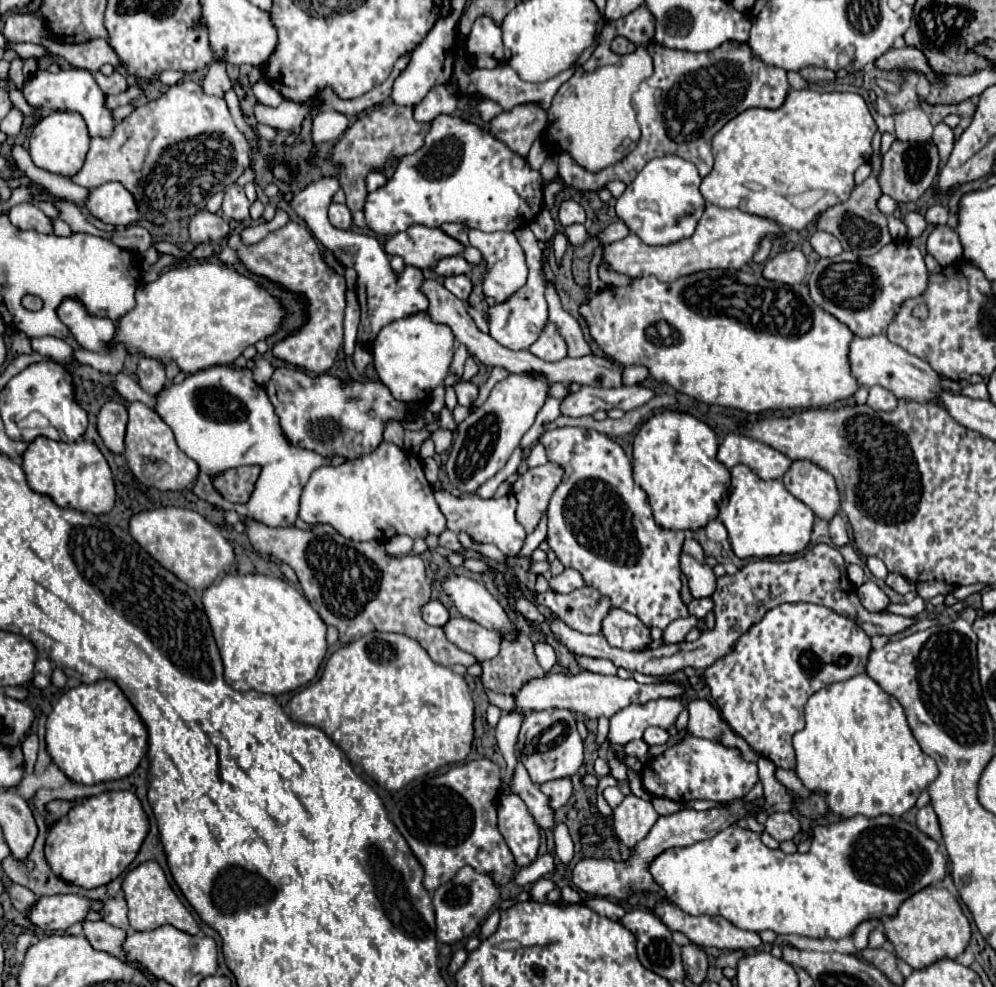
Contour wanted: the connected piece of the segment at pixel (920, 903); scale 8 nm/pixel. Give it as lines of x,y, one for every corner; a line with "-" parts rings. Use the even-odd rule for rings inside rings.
927,886
921,892
913,894
909,900
905,900
897,916
885,918
883,926
887,940
895,946
895,954
915,970
923,970
935,960
955,960
965,952
971,940
969,920
963,914
957,898
949,890
935,886

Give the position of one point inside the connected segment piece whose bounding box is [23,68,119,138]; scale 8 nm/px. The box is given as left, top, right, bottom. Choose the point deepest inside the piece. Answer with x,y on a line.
74,89

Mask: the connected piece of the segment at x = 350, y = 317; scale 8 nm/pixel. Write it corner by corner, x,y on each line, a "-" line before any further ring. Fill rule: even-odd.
347,290
347,308
345,308
345,354
353,354
355,338
359,326
359,302
353,290

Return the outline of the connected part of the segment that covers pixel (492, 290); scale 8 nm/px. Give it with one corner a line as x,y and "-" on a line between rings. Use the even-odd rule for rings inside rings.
473,228
469,230
469,244
483,254
483,260
487,264
487,274
483,282
485,296
495,298
495,302
503,302
513,296
519,288
523,288
523,284
527,282
525,254
513,232
479,232

